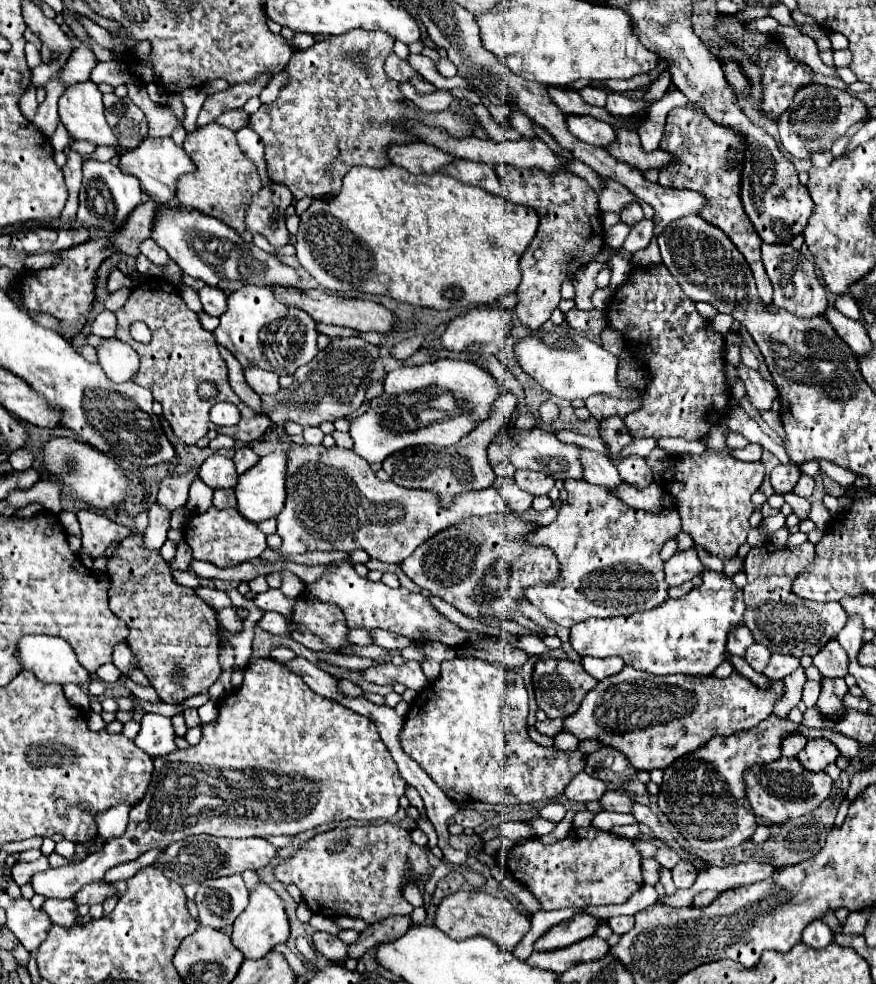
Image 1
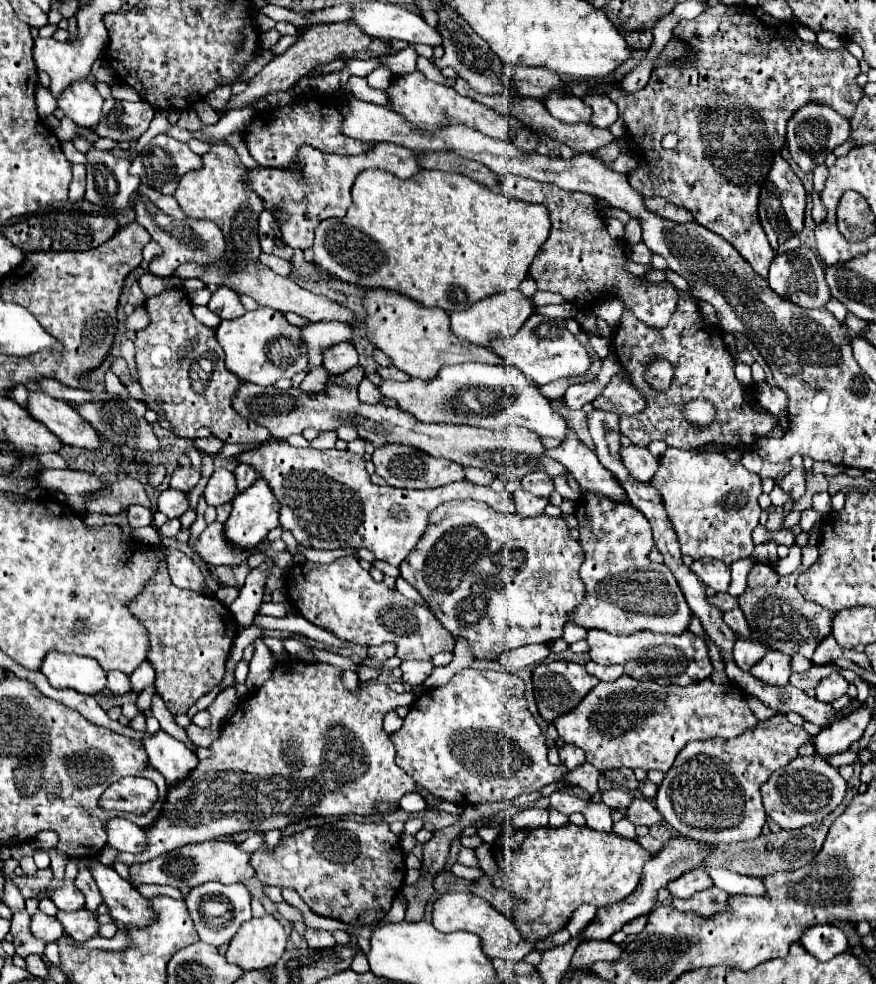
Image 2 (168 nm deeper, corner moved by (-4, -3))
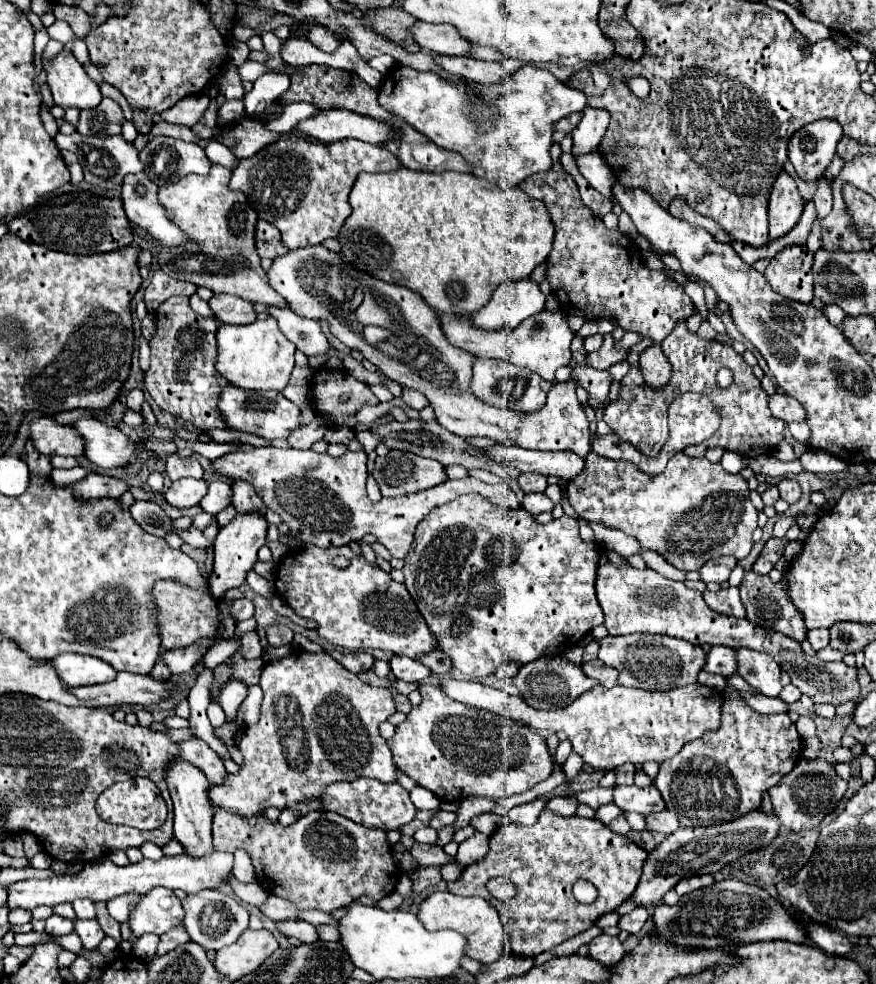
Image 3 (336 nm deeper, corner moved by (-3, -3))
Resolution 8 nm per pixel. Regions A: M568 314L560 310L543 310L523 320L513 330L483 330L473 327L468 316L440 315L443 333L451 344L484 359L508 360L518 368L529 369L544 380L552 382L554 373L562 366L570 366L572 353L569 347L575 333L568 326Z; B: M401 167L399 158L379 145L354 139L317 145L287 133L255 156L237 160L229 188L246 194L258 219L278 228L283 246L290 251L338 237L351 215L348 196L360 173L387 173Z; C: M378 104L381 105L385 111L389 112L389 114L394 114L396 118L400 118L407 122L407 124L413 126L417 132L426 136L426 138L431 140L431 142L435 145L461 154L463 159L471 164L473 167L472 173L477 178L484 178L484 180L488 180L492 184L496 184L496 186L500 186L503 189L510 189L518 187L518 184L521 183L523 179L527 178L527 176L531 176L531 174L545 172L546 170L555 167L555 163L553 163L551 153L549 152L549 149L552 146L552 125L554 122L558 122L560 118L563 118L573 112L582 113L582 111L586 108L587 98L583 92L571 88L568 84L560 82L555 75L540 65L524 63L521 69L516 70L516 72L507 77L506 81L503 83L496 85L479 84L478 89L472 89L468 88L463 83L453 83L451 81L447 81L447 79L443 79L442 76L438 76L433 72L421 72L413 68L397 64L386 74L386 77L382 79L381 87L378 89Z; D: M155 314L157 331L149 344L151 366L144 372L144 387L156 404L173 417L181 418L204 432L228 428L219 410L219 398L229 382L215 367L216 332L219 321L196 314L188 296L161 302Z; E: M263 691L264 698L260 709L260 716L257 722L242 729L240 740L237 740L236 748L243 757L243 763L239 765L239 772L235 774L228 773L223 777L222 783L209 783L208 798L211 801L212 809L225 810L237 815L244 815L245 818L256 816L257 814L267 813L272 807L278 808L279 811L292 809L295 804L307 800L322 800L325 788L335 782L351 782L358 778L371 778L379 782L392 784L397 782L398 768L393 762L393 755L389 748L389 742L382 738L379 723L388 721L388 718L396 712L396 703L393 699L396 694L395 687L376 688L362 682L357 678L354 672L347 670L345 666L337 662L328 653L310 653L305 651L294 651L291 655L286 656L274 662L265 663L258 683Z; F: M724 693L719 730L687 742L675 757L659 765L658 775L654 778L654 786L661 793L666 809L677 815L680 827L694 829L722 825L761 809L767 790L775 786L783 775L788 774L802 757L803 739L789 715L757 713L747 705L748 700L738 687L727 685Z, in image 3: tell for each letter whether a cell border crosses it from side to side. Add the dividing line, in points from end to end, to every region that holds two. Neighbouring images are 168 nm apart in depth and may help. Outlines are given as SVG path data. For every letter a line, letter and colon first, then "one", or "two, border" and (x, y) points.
A: one
B: one
C: one
D: one
E: one
F: one

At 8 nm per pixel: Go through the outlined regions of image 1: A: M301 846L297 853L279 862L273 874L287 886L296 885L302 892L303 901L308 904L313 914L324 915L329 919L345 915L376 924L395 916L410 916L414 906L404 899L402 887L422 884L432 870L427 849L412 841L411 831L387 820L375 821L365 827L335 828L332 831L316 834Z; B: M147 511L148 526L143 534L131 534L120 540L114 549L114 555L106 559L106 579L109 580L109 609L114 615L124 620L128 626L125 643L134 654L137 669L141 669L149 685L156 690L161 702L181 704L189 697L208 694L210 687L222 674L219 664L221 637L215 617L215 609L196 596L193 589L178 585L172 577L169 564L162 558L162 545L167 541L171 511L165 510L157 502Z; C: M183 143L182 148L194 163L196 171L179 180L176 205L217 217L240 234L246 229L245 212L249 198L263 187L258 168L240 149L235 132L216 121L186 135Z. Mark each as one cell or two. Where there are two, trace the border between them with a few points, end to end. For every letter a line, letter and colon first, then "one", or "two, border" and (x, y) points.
A: one
B: two, border (143, 534), (142, 546), (149, 552), (158, 552)
C: one

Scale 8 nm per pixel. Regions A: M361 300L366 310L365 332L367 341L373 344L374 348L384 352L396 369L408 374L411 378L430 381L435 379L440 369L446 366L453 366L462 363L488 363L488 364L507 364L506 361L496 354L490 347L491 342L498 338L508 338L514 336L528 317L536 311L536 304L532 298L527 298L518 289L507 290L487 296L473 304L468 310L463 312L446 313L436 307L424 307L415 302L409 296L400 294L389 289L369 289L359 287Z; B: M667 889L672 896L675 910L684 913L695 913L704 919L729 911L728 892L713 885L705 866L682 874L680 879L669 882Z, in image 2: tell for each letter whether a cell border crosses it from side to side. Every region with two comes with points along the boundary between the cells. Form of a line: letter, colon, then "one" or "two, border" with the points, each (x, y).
A: two, border (449, 313), (449, 327), (456, 335), (461, 339), (489, 348)
B: two, border (713, 886), (701, 889), (687, 898), (672, 897)

